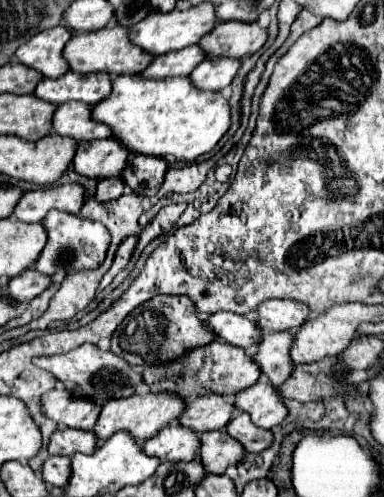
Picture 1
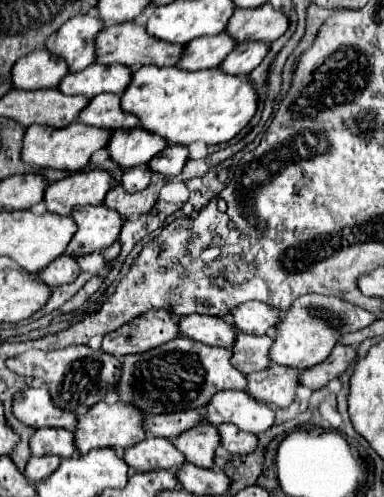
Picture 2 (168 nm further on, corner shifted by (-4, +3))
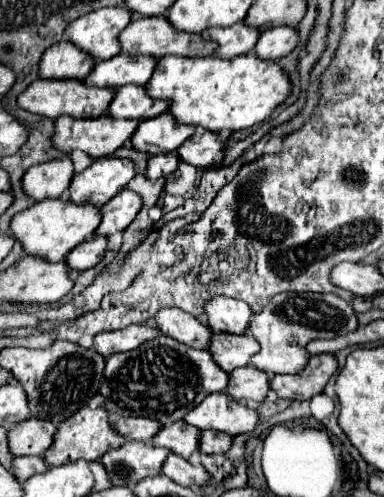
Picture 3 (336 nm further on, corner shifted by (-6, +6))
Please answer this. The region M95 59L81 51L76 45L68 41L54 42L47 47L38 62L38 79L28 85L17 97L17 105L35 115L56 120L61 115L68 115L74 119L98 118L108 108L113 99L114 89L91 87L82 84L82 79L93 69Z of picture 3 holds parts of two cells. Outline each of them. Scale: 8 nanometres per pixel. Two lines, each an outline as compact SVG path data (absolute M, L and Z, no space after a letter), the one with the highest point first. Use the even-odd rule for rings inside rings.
M68 41L54 42L47 47L38 62L40 79L77 79L82 80L93 69L95 59Z
M38 78L18 95L17 105L22 110L53 120L61 115L68 115L74 119L98 118L105 113L114 92L114 89L86 86L77 79Z

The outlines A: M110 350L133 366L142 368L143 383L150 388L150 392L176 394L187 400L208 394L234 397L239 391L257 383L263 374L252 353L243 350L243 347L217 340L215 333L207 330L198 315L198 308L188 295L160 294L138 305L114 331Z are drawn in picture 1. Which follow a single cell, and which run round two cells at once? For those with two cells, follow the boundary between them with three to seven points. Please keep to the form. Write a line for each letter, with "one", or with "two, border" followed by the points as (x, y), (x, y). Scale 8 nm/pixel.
A: two, border (216, 340), (192, 348), (172, 362), (151, 363), (141, 367)

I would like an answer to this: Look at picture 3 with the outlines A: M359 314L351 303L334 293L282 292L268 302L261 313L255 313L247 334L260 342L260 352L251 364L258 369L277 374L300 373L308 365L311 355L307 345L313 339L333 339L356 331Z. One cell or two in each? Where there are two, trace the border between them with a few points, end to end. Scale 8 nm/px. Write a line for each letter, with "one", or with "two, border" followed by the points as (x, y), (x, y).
A: one

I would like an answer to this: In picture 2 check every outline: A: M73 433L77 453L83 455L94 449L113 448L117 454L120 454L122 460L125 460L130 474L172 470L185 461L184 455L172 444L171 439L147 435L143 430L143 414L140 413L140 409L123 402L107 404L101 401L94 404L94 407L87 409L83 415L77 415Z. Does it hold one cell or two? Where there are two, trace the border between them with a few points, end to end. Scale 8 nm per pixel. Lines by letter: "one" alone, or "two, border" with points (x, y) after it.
A: two, border (146, 434), (142, 439), (120, 454)

